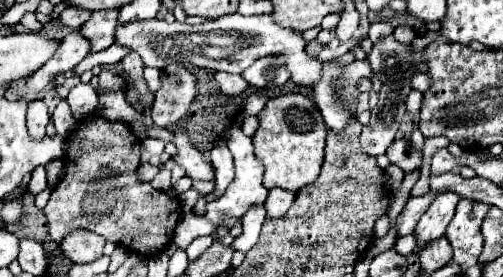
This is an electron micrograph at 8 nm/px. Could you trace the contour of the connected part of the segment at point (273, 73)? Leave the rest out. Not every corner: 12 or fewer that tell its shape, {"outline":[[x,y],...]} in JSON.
{"outline":[[265,56],[241,74],[249,86],[283,86],[285,58]]}

